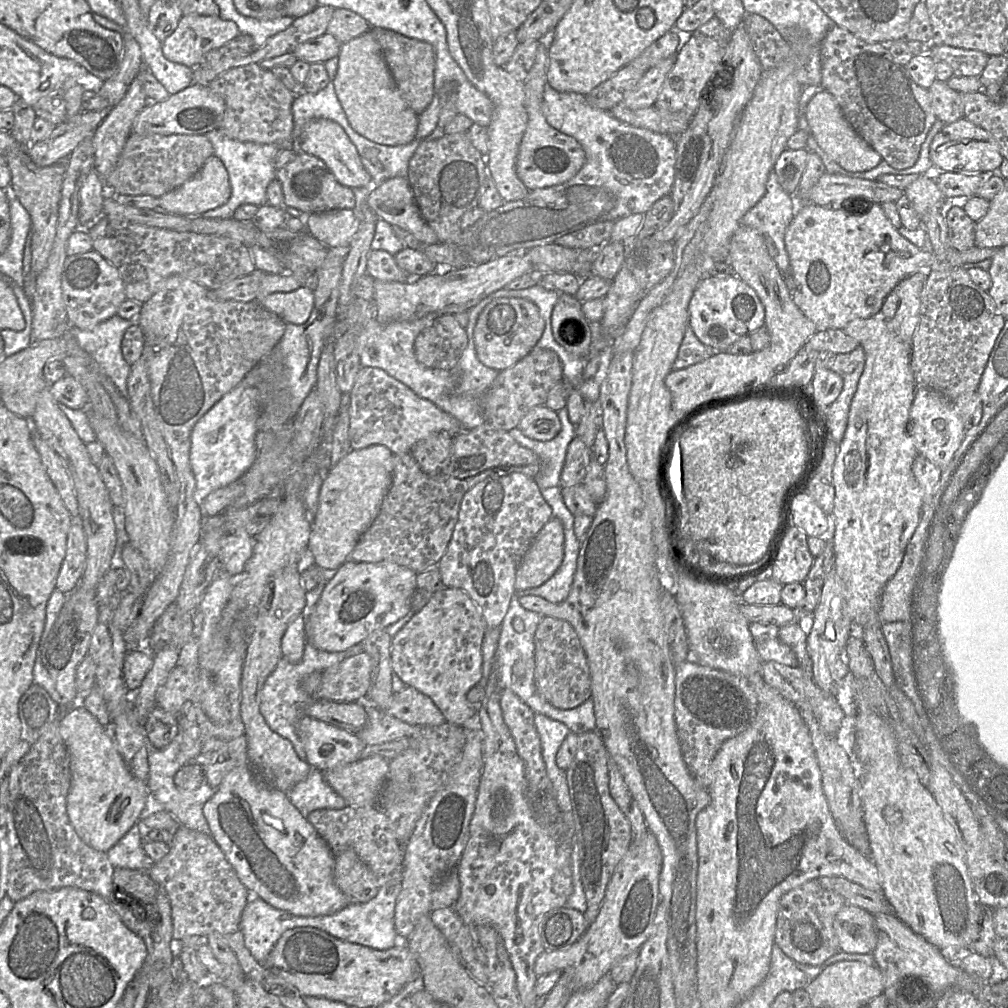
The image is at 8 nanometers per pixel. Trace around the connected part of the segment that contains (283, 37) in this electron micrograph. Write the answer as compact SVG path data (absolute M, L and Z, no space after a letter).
M318 5L308 14L296 18L284 31L272 36L262 47L253 50L251 53L239 57L223 56L222 59L211 69L205 69L200 65L196 66L193 68L193 83L208 86L209 82L215 79L218 75L230 69L245 66L251 63L259 63L264 59L280 56L288 52L292 53L297 45L322 36L327 32L327 27L332 18L333 12L334 8L331 6Z

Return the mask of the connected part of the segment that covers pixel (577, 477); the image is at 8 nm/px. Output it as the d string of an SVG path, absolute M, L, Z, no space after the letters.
M577 436L569 443L560 476L561 487L571 487L582 482L592 458L592 449Z

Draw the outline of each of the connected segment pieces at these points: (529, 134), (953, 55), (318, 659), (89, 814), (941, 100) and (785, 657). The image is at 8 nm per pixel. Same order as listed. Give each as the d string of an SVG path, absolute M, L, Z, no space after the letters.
M550 36L539 41L534 65L523 82L528 122L516 161L517 175L528 190L562 184L574 177L585 162L585 152L578 141L554 129L546 121L543 111L543 93L547 85Z
M947 45L932 46L930 54L936 61L946 62L955 76L980 76L989 59L981 51Z
M307 641L300 662L291 663L282 657L276 668L265 680L259 695L260 713L271 730L291 742L295 752L302 760L306 760L306 752L304 745L297 734L296 724L303 716L306 716L305 708L307 705L316 700L303 689L303 680L313 672L325 670L348 657L362 652L362 643L356 644L344 651L327 652L316 648Z
M80 700L62 714L59 719L59 733L69 756L70 786L66 800L69 821L83 842L95 850L106 853L137 824L148 808L148 784L132 775L116 748L109 728L101 725L84 706L80 705Z
M936 79L928 88L932 108L938 120L948 124L964 117L962 98L947 82Z
M750 623L749 631L755 648L762 661L772 661L791 667L797 667L798 662L789 646L780 641L779 628L774 625Z

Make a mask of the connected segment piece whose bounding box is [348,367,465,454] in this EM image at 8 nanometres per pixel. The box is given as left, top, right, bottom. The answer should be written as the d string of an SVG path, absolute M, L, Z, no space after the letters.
M361 367L348 395L349 439L350 448L354 450L383 445L393 454L406 453L430 434L444 431L453 437L465 431L453 416L419 397L380 368Z

